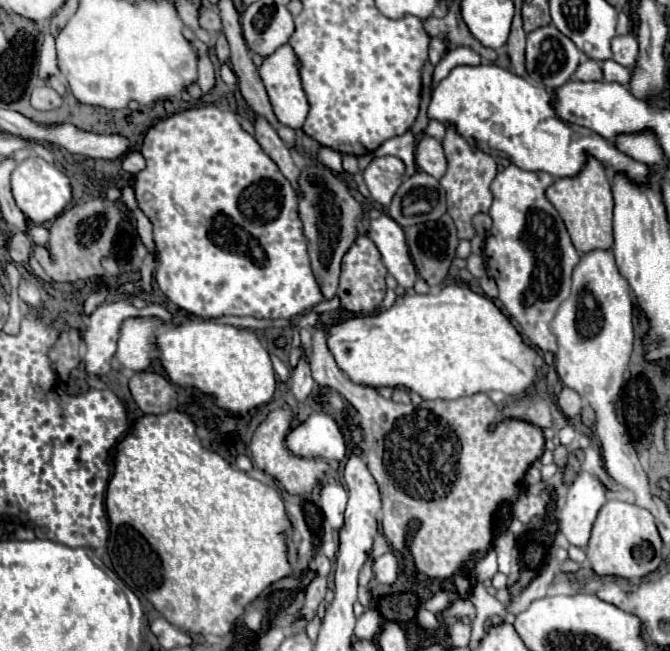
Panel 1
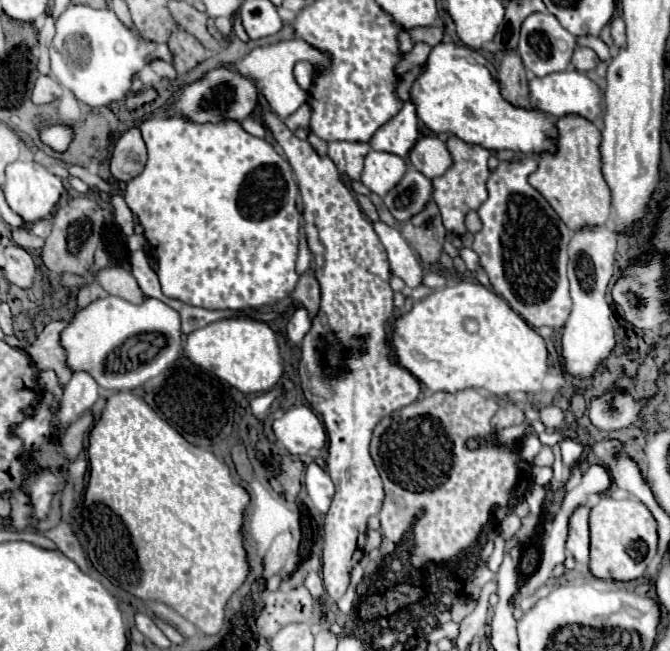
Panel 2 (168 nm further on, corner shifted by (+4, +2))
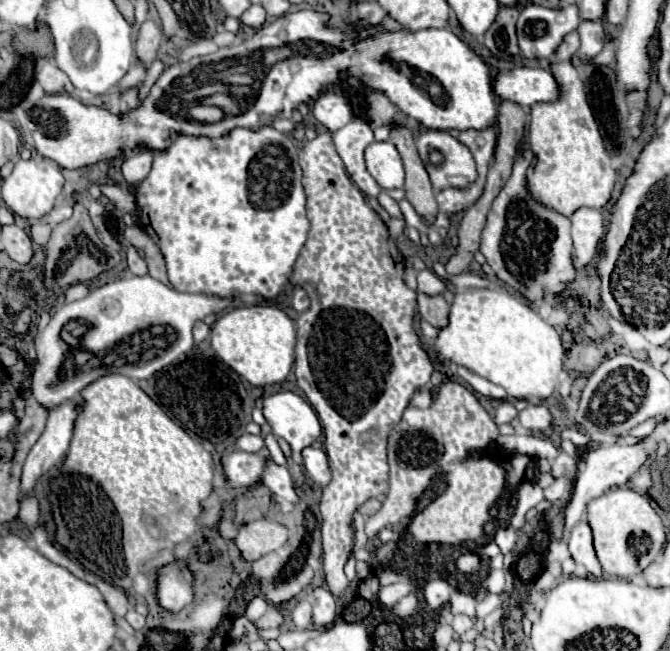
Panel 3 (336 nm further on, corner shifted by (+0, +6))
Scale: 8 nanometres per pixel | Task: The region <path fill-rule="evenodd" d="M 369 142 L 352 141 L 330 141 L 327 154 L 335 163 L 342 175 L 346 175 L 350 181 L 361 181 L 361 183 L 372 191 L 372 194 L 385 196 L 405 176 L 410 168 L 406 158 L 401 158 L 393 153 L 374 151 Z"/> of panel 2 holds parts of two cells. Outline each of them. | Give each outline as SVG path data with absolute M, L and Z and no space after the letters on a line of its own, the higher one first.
M330 141L327 154L342 175L350 181L359 181L364 168L365 155L372 150L369 142Z
M369 150L365 155L360 181L372 191L372 194L383 198L403 179L409 168L406 158L393 153Z

